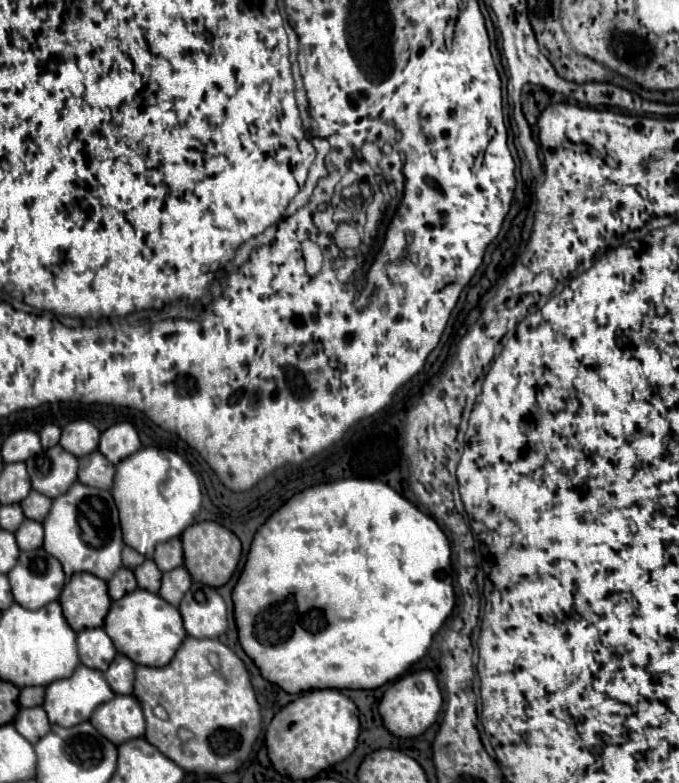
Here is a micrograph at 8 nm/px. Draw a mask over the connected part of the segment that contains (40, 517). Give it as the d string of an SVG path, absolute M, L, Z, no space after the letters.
M31 490L29 496L21 502L21 508L23 508L23 514L31 520L37 520L37 522L43 522L49 508L51 508L51 498L43 496L41 492L35 492Z

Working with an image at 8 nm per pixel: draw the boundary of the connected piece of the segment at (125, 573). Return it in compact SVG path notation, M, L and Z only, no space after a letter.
M119 568L119 572L115 572L115 576L107 584L109 584L109 596L113 600L123 598L127 592L133 592L137 588L135 576L129 568Z

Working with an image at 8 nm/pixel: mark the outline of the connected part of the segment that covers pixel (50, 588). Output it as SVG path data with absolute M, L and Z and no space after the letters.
M43 548L21 552L15 568L7 574L11 580L13 598L23 608L43 608L43 604L57 600L65 584L65 574L51 554Z

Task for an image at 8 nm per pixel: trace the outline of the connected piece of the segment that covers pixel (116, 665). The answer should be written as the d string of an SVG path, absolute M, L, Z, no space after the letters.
M117 654L111 662L109 670L105 672L105 678L115 694L131 694L133 692L133 680L135 680L135 664L127 660L127 656Z

